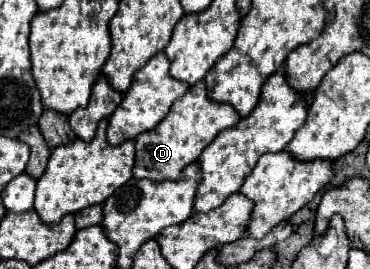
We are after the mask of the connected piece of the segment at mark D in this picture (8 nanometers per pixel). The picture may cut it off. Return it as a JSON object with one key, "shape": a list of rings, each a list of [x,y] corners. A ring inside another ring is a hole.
{"shape":[[[200,81],[198,85],[192,85],[182,99],[174,101],[170,113],[164,117],[162,123],[158,123],[152,131],[146,131],[136,137],[136,165],[134,165],[134,179],[150,179],[150,181],[174,181],[180,177],[182,169],[196,161],[196,157],[202,153],[214,137],[234,127],[240,121],[238,113],[232,105],[210,101],[206,95],[206,85]]]}

